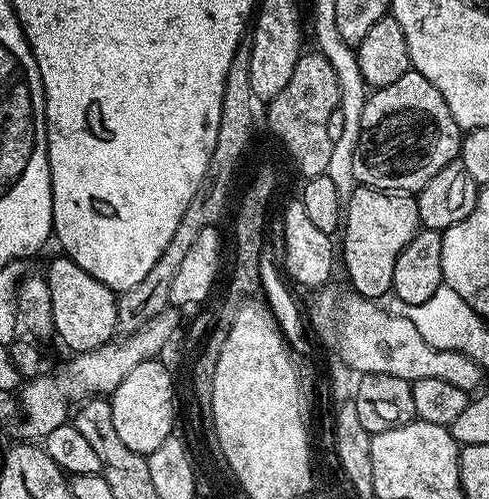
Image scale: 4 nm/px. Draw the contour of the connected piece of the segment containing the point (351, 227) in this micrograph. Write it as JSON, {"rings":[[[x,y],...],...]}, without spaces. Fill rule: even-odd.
{"rings":[[[360,185],[354,187],[351,197],[344,204],[343,207],[343,236],[345,240],[339,243],[339,255],[345,258],[345,269],[349,273],[348,286],[357,294],[365,299],[372,299],[374,301],[381,301],[381,298],[386,294],[387,296],[393,290],[393,278],[395,277],[395,261],[399,261],[399,253],[403,253],[403,249],[407,249],[407,245],[416,237],[419,228],[421,227],[421,218],[419,217],[419,209],[417,208],[417,200],[412,194],[398,193],[396,191],[376,191],[374,187],[362,187]]]}

